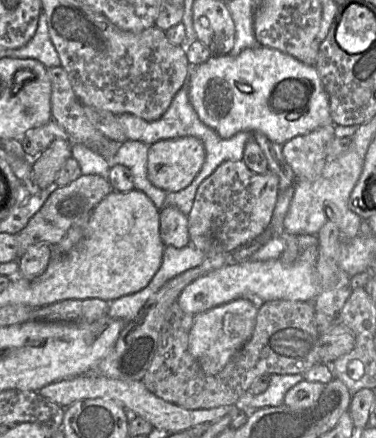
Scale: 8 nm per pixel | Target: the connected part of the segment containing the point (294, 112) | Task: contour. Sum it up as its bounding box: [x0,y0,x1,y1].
[188,46,333,144]

